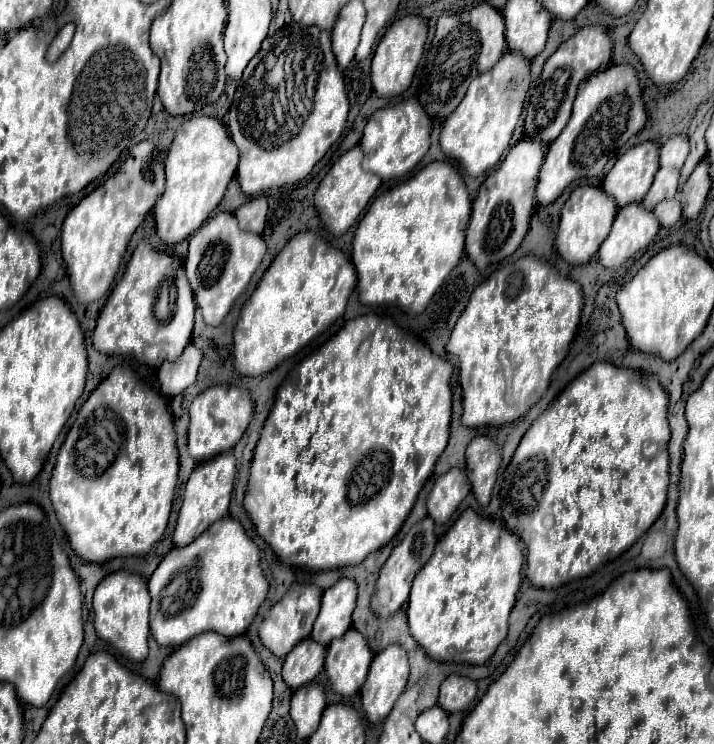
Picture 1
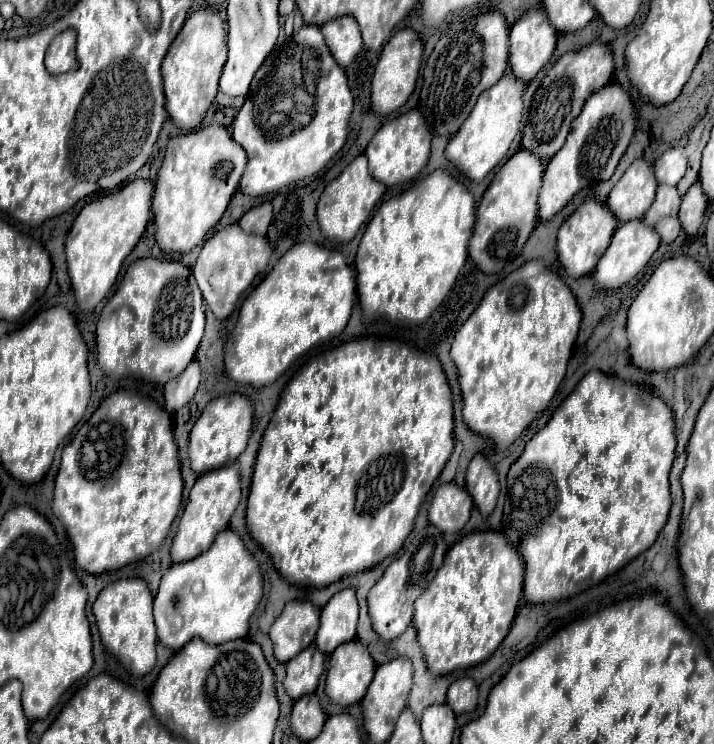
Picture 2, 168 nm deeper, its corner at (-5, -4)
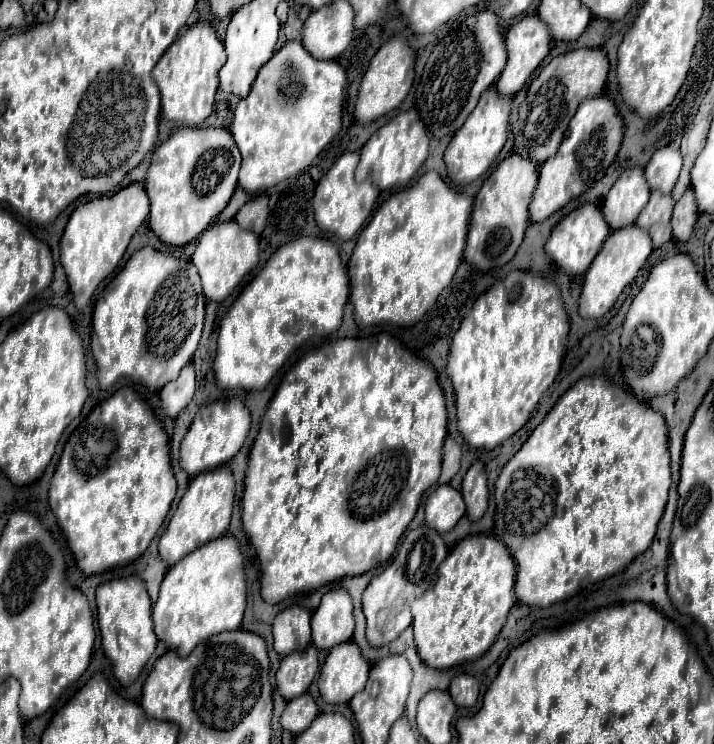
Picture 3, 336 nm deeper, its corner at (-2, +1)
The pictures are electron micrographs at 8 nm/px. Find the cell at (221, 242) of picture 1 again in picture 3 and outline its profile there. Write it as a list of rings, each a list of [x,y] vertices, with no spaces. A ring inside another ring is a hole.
[[[236,221],[214,223],[198,237],[198,247],[192,255],[192,263],[200,273],[204,295],[210,301],[224,301],[244,279],[244,275],[258,265],[258,235],[240,229]]]

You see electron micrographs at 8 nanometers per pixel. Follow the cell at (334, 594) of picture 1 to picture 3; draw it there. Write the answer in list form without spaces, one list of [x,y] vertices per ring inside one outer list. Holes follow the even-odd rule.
[[[344,589],[330,591],[322,597],[320,607],[312,615],[312,643],[318,649],[332,649],[340,643],[346,643],[352,639],[354,631],[354,617],[352,617],[352,599]]]

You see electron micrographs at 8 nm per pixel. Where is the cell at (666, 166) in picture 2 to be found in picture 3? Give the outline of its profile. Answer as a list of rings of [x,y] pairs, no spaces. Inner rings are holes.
[[[672,147],[658,149],[646,165],[646,179],[650,189],[670,193],[682,169],[682,155]]]

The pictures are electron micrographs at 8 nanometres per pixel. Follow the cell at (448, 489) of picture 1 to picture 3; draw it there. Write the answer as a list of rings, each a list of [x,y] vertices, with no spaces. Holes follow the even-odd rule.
[[[440,485],[434,493],[430,493],[424,503],[424,509],[426,509],[424,523],[436,529],[438,533],[454,529],[458,519],[466,513],[462,493],[450,485]]]

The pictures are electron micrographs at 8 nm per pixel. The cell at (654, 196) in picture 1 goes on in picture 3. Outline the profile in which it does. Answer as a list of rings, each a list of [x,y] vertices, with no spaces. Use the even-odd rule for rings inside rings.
[[[652,191],[648,205],[638,215],[638,227],[650,229],[654,223],[668,223],[674,209],[674,199],[670,195],[662,195],[660,191]]]

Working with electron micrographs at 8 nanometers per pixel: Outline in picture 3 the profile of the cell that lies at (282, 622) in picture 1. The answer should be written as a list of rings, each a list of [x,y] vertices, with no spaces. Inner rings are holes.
[[[288,607],[276,615],[272,623],[274,633],[274,651],[278,655],[288,655],[300,651],[310,643],[310,611],[304,607]]]

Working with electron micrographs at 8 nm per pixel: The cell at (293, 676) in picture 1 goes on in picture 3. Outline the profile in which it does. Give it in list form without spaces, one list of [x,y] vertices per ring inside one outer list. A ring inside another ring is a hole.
[[[314,645],[290,653],[288,657],[282,659],[280,669],[276,671],[276,683],[280,695],[286,701],[290,701],[306,693],[316,671],[318,671],[318,651]]]

